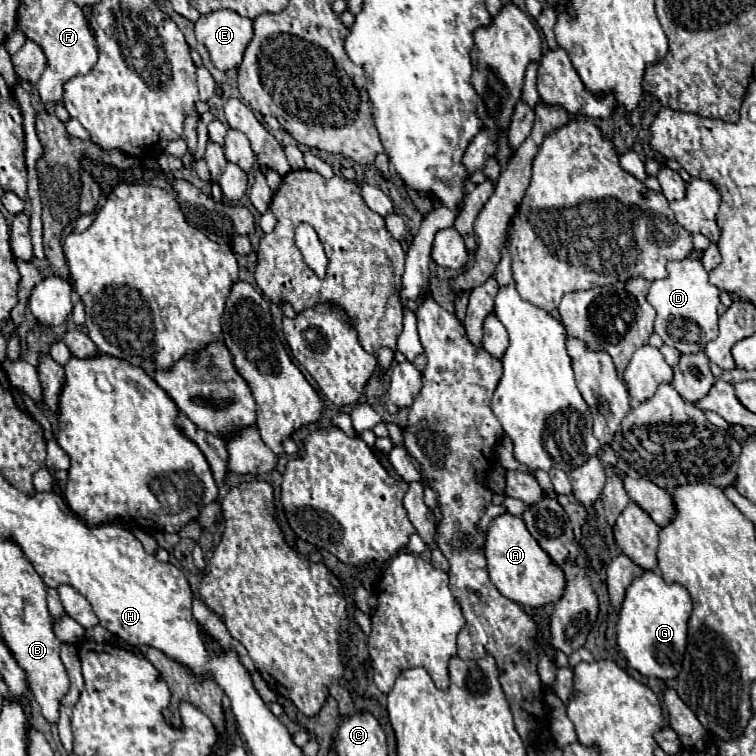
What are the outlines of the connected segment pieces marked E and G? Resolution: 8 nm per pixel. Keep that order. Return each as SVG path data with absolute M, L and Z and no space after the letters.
M230 9L212 11L196 21L196 39L204 43L220 71L236 69L252 39L252 21Z
M644 571L626 589L616 623L618 647L624 653L626 661L644 677L676 679L682 669L682 659L686 651L686 629L690 613L692 601L682 585L668 585L658 573Z

